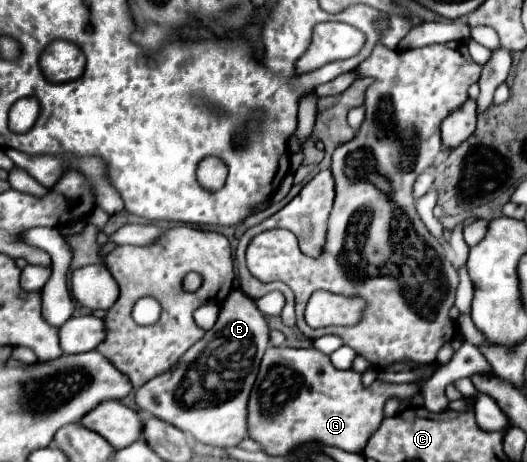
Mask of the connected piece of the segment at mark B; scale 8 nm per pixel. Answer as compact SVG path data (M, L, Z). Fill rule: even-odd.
M234 288L222 302L214 328L190 346L168 372L136 390L136 404L143 418L160 418L210 446L236 446L246 436L246 404L260 358L268 348L268 336L270 328L262 312L248 296Z

